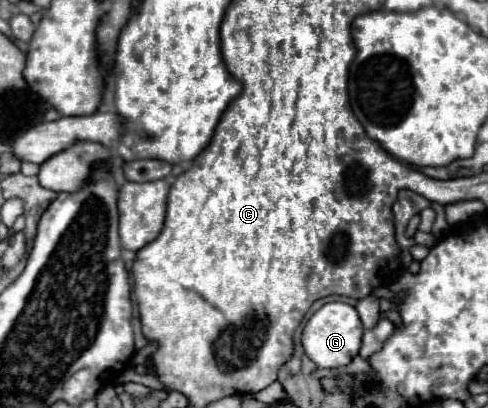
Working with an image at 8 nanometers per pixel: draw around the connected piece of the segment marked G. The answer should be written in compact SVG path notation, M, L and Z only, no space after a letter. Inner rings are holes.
M325 303L319 311L311 315L303 329L303 347L307 357L321 369L337 369L351 363L361 349L361 333L365 333L361 319L357 317L357 309L347 303Z

